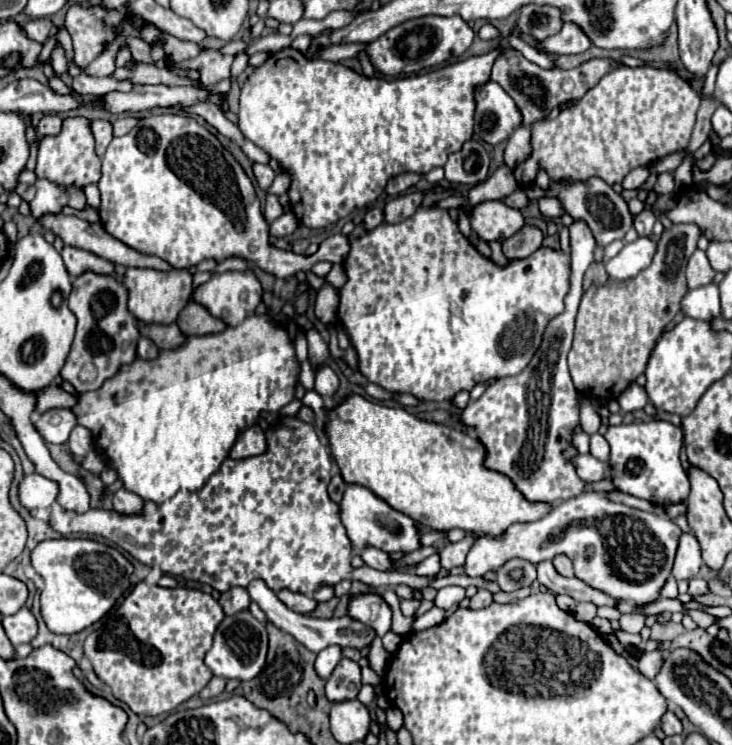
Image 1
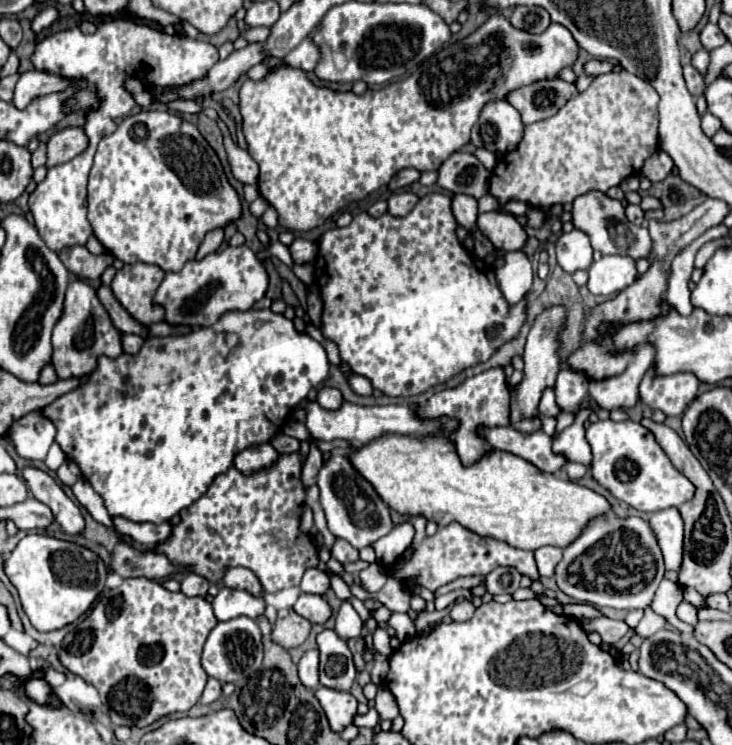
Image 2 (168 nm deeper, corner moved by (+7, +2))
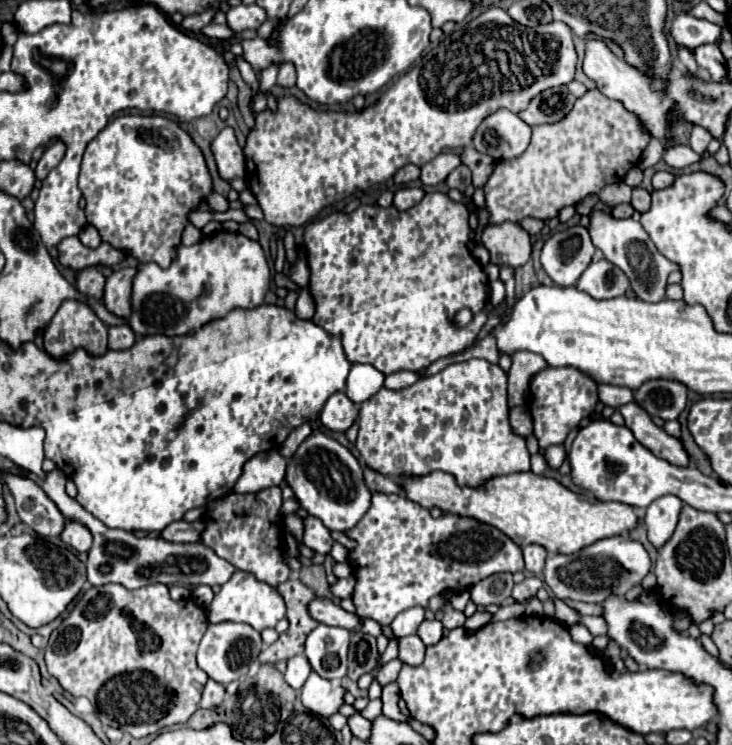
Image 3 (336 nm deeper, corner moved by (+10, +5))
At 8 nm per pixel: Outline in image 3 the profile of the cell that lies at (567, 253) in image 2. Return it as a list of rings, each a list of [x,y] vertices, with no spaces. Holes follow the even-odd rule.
[[[570,226],[548,238],[542,248],[542,266],[558,286],[574,286],[594,254],[588,230]]]

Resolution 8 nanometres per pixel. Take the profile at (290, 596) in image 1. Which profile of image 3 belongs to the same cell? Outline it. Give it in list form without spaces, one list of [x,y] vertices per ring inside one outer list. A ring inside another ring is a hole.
[[[314,598],[308,604],[308,612],[316,622],[322,622],[328,626],[342,626],[346,630],[358,630],[360,628],[360,620],[356,614],[346,612],[344,608],[340,608],[338,604],[334,604],[328,598]]]

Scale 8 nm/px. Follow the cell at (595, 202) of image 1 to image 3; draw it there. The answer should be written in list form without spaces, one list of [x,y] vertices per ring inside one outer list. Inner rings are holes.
[[[594,210],[590,214],[588,232],[590,232],[592,244],[604,252],[604,258],[624,270],[624,274],[630,278],[632,290],[638,294],[640,300],[646,300],[646,302],[660,302],[660,300],[664,300],[666,278],[678,266],[668,262],[668,258],[664,258],[656,250],[656,246],[652,246],[652,240],[648,238],[648,234],[644,234],[644,228],[640,226],[638,220],[634,220],[634,218],[626,218],[626,220],[620,218],[620,220],[616,220],[616,218],[612,218],[610,212]]]

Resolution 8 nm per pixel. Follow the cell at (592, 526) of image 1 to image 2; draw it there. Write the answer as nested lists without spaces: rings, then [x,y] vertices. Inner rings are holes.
[[[611,515],[611,517],[599,517],[599,519],[591,521],[591,525],[587,525],[585,533],[575,543],[571,543],[567,549],[563,549],[563,559],[557,565],[557,587],[565,595],[573,597],[575,603],[647,611],[663,575],[665,575],[663,555],[661,555],[661,549],[655,541],[647,521],[643,521],[639,517],[621,519],[617,515]]]

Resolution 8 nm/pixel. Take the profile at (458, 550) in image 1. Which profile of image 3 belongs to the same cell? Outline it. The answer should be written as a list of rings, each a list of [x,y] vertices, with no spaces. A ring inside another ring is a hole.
[[[374,492],[370,510],[364,514],[360,524],[346,534],[358,542],[358,546],[350,550],[350,564],[356,574],[356,588],[352,594],[352,602],[356,606],[358,616],[372,618],[382,626],[390,624],[396,614],[412,606],[426,606],[428,600],[440,594],[442,590],[452,588],[456,592],[462,592],[490,574],[498,572],[514,574],[518,570],[524,570],[524,556],[520,554],[522,548],[514,544],[498,528],[482,524],[474,518],[462,518],[454,514],[432,518],[426,508],[398,494]]]

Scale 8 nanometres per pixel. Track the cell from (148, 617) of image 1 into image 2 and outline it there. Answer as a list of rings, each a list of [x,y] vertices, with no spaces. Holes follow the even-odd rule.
[[[143,577],[125,579],[117,589],[105,589],[97,597],[91,613],[77,625],[73,641],[59,649],[59,661],[67,671],[99,691],[113,725],[143,729],[177,711],[187,713],[199,701],[207,683],[207,673],[201,667],[201,649],[215,625],[211,603],[203,597],[187,597],[181,591],[173,593],[161,583]]]

